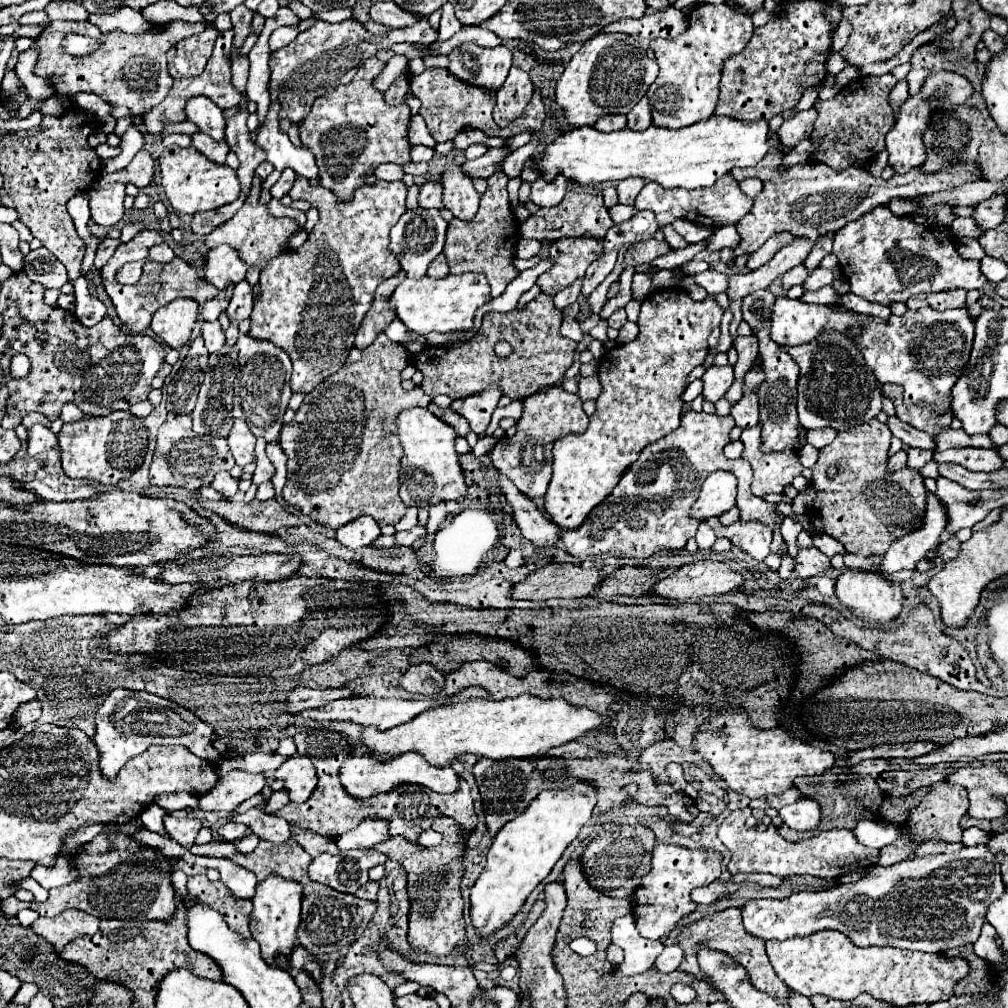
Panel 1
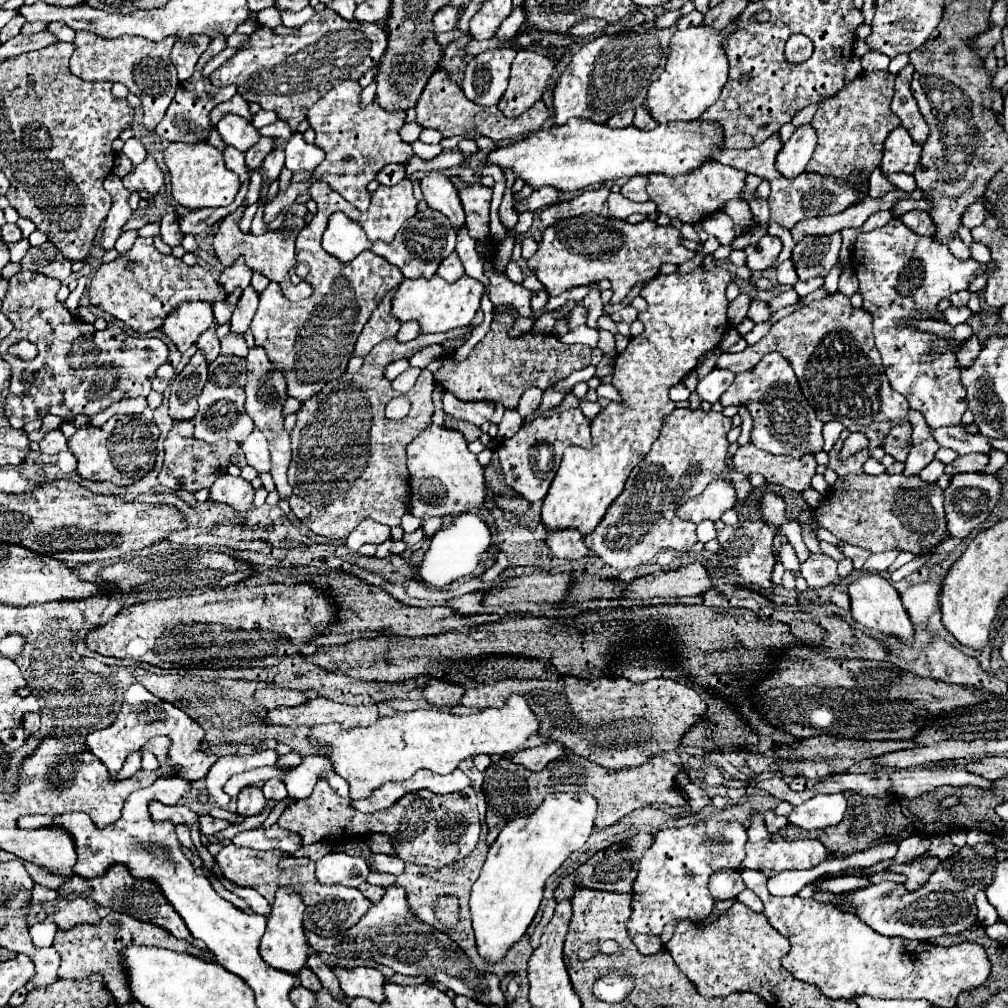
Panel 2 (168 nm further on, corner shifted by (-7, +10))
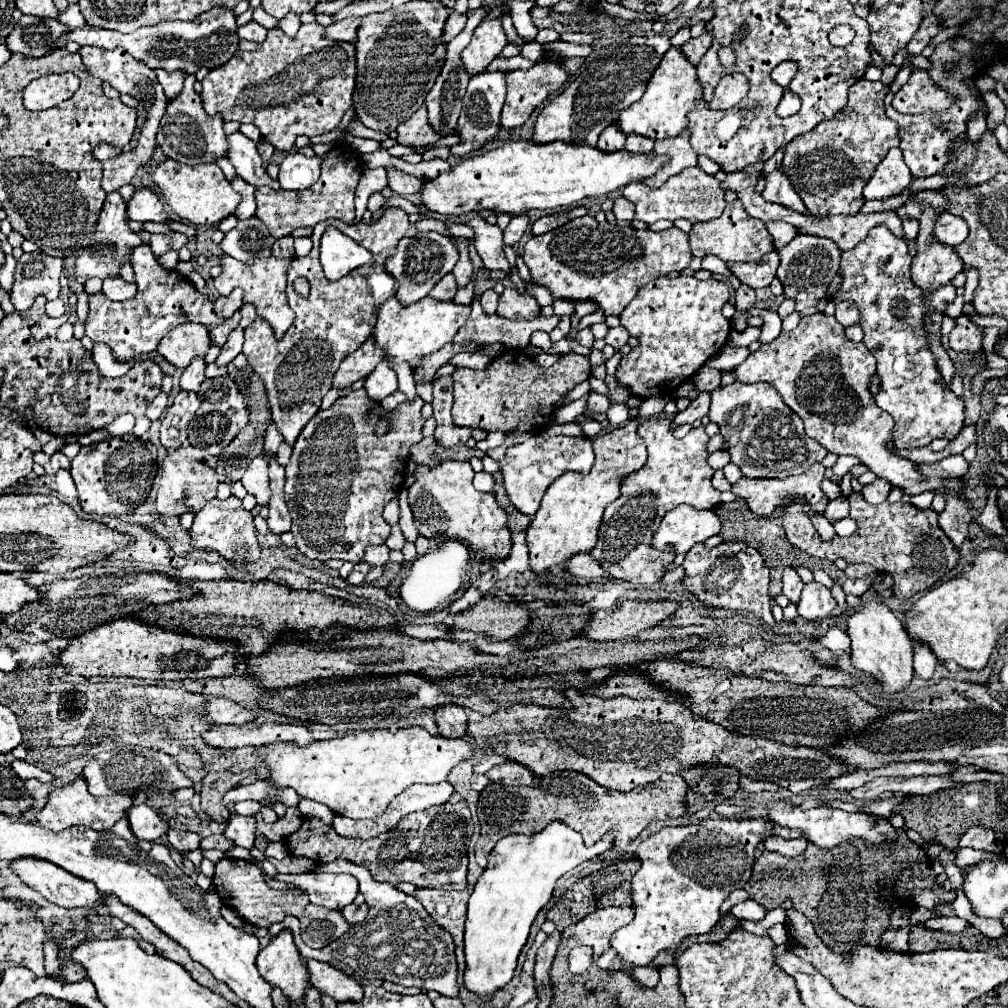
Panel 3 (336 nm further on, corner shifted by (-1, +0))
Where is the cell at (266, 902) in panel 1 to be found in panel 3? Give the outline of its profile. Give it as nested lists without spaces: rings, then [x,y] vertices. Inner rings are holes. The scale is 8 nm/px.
[[[283,930],[259,952],[257,968],[271,986],[283,990],[287,1000],[295,1004],[303,1000],[309,976],[289,930]]]

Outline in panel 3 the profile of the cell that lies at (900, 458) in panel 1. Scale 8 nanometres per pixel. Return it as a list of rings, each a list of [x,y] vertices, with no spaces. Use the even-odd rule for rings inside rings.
[[[877,478],[873,484],[869,484],[869,486],[863,488],[863,498],[869,504],[881,504],[881,502],[887,500],[889,492],[891,492],[891,484],[887,484],[887,480],[879,480]]]

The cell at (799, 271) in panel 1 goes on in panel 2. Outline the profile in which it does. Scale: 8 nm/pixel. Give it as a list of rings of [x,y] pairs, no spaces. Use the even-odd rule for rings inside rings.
[[[785,260],[783,264],[777,266],[777,282],[785,286],[793,286],[797,282],[797,272],[793,270],[793,260]]]

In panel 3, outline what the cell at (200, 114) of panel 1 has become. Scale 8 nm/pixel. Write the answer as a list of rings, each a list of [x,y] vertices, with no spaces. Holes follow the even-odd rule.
[[[235,132],[229,136],[229,160],[237,170],[237,176],[247,180],[247,184],[259,188],[267,186],[274,190],[281,188],[277,180],[271,180],[263,168],[261,156],[257,152],[257,144],[243,136],[241,132]]]

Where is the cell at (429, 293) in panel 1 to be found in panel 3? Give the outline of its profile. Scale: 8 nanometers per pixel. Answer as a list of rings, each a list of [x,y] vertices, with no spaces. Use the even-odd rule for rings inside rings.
[[[425,296],[423,300],[407,308],[401,306],[397,298],[389,298],[387,302],[381,304],[377,312],[377,322],[373,326],[371,336],[375,344],[385,352],[385,356],[393,358],[395,362],[409,362],[417,356],[437,352],[447,342],[453,342],[453,336],[465,324],[465,320],[469,318],[469,312],[471,312],[471,306],[457,306],[455,302],[439,302],[439,300],[433,300],[431,296]]]

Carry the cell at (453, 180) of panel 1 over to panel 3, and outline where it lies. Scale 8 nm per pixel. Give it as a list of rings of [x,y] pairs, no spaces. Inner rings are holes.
[[[475,216],[469,220],[469,226],[475,230],[475,248],[483,260],[483,266],[487,270],[503,270],[505,274],[511,274],[513,266],[507,262],[503,254],[503,232],[499,226],[487,224],[481,216]]]

